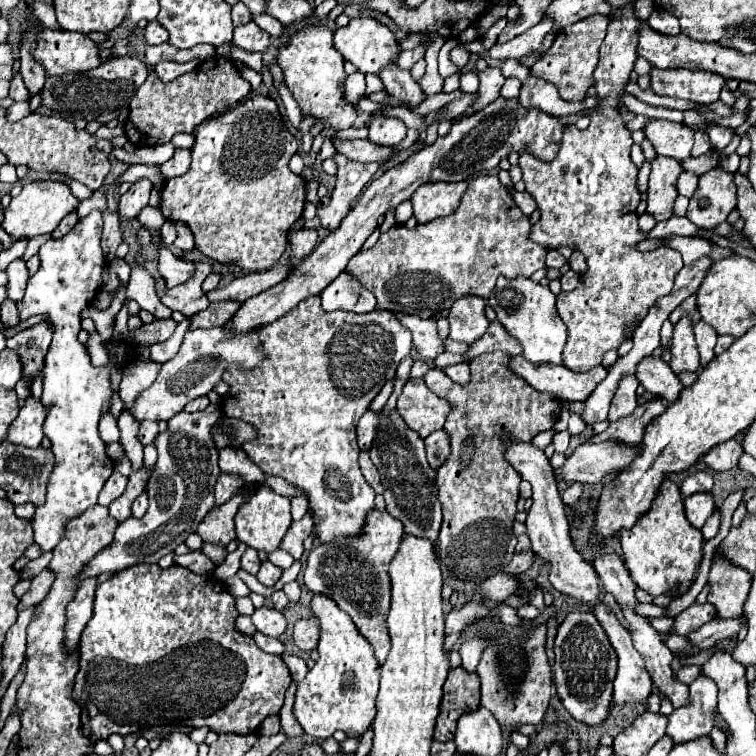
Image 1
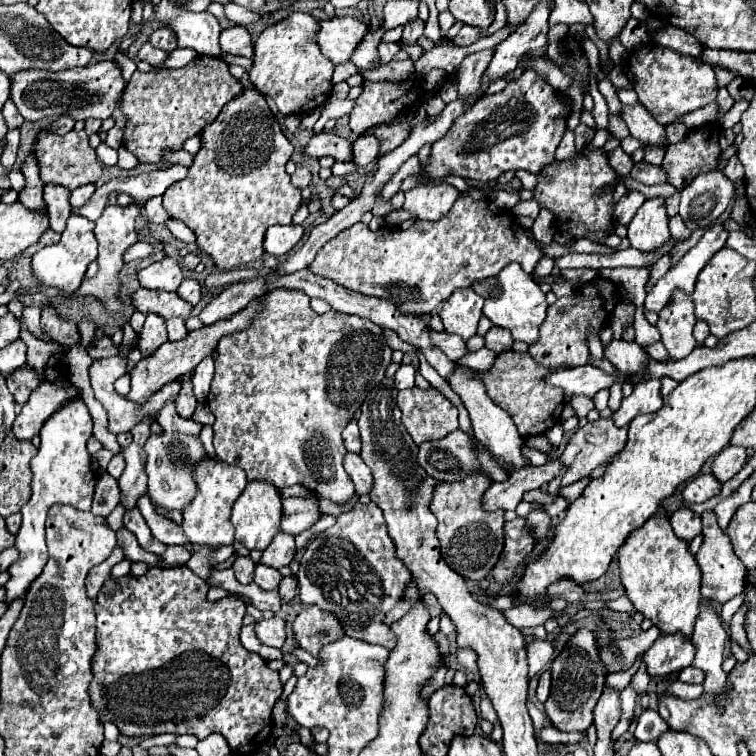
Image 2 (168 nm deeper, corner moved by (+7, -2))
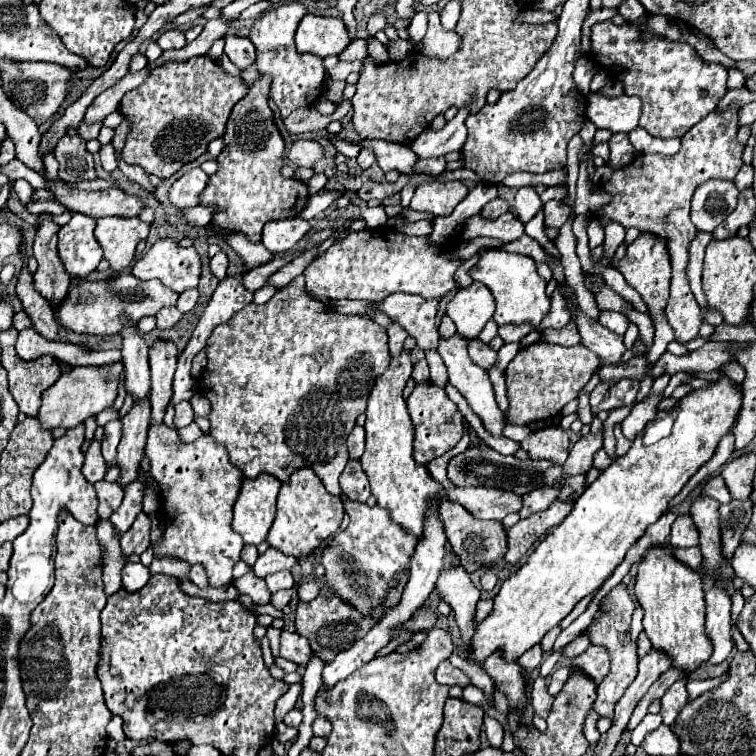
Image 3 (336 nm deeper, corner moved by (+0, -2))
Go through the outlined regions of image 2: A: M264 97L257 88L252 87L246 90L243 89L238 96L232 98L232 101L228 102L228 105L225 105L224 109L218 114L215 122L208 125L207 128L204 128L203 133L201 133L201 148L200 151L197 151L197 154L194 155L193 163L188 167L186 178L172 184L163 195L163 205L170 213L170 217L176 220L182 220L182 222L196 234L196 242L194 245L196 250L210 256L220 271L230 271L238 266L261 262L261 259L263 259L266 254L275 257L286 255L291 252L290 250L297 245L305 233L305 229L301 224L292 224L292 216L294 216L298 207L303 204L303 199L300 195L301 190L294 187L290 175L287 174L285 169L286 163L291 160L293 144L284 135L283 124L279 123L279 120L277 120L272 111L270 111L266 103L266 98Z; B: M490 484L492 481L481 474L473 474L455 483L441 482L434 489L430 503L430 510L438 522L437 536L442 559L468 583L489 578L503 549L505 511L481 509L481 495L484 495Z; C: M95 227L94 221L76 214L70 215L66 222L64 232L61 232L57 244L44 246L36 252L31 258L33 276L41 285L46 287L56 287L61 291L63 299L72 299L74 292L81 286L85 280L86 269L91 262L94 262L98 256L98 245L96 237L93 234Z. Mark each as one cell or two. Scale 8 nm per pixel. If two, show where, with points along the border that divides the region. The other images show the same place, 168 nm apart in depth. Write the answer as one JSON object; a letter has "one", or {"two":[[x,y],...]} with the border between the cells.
{"A":{"two":[[291,223],[273,224],[265,231],[262,244],[263,250],[266,253]]},"B":"one","C":"one"}

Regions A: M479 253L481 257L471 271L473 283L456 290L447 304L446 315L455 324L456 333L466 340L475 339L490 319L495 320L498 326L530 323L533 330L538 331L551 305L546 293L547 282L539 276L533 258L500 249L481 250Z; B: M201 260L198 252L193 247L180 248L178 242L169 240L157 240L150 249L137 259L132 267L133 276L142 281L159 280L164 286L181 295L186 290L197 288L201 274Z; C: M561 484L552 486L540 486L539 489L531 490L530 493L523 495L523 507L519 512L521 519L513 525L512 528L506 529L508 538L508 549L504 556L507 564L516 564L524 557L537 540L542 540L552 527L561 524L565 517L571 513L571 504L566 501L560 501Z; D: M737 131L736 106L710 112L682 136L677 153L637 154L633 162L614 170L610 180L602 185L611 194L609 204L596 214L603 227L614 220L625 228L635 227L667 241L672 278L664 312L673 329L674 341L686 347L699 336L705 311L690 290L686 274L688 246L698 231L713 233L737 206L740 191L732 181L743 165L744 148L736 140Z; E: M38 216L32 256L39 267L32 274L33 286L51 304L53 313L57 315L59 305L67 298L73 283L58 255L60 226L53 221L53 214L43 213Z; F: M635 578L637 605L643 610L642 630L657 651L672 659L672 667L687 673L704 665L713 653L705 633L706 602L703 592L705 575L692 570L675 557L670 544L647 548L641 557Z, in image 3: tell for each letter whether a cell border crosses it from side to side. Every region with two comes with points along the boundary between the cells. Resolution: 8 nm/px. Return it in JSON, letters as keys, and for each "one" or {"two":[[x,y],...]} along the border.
{"A":{"two":[[473,281],[480,281],[490,292],[495,303],[492,318]]},"B":"one","C":{"two":[[559,500],[556,499],[543,511],[531,513],[521,519]]},"D":{"two":[[731,181],[710,178],[694,190],[690,200],[689,218],[697,231]]},"E":"one","F":"one"}

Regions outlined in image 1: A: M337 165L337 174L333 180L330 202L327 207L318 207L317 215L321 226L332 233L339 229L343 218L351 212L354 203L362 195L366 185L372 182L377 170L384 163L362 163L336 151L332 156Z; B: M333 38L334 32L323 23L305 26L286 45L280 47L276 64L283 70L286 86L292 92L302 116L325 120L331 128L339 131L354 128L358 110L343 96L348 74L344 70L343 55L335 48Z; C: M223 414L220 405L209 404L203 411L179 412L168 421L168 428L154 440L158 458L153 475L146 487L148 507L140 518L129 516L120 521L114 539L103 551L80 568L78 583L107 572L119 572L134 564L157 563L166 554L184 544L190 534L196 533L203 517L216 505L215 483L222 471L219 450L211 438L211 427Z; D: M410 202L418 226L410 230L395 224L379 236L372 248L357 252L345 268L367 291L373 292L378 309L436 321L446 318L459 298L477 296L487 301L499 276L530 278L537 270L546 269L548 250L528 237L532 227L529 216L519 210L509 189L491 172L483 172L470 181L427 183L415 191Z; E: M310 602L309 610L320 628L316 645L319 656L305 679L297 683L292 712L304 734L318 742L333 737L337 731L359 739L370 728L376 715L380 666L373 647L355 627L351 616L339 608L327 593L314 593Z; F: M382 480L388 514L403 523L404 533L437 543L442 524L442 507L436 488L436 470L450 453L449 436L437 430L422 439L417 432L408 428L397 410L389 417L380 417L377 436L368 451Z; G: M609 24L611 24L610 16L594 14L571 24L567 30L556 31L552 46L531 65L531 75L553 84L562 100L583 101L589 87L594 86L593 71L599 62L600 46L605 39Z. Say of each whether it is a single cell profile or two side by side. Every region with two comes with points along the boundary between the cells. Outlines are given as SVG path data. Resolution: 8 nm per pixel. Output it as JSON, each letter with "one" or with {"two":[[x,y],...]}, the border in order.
{"A":"one","B":"one","C":"one","D":{"two":[[468,181],[466,190],[455,211],[423,224],[418,224]]},"E":"one","F":{"two":[[424,439],[426,460],[435,471]]},"G":"one"}

